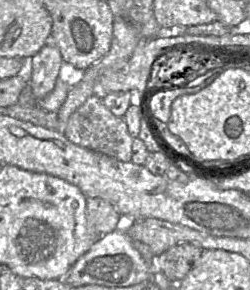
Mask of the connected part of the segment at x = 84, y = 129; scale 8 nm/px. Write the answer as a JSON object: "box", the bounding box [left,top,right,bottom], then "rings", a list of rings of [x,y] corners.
{"box":[64,95,133,162],"rings":[[[92,95],[69,118],[64,135],[72,143],[114,157],[122,162],[131,162],[133,138],[124,117],[114,115],[103,103],[103,99]]]}

